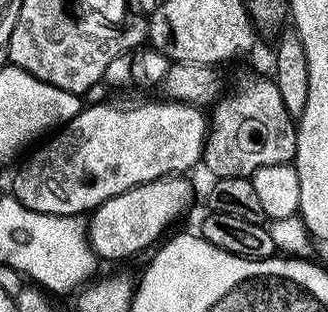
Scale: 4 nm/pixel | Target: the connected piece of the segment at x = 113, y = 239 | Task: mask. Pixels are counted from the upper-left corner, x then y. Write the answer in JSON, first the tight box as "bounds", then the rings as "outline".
{"bounds":[89,175,194,261],"outline":[[[182,175],[157,178],[108,199],[89,214],[90,246],[99,258],[122,261],[142,253],[194,201],[194,189]]]}

